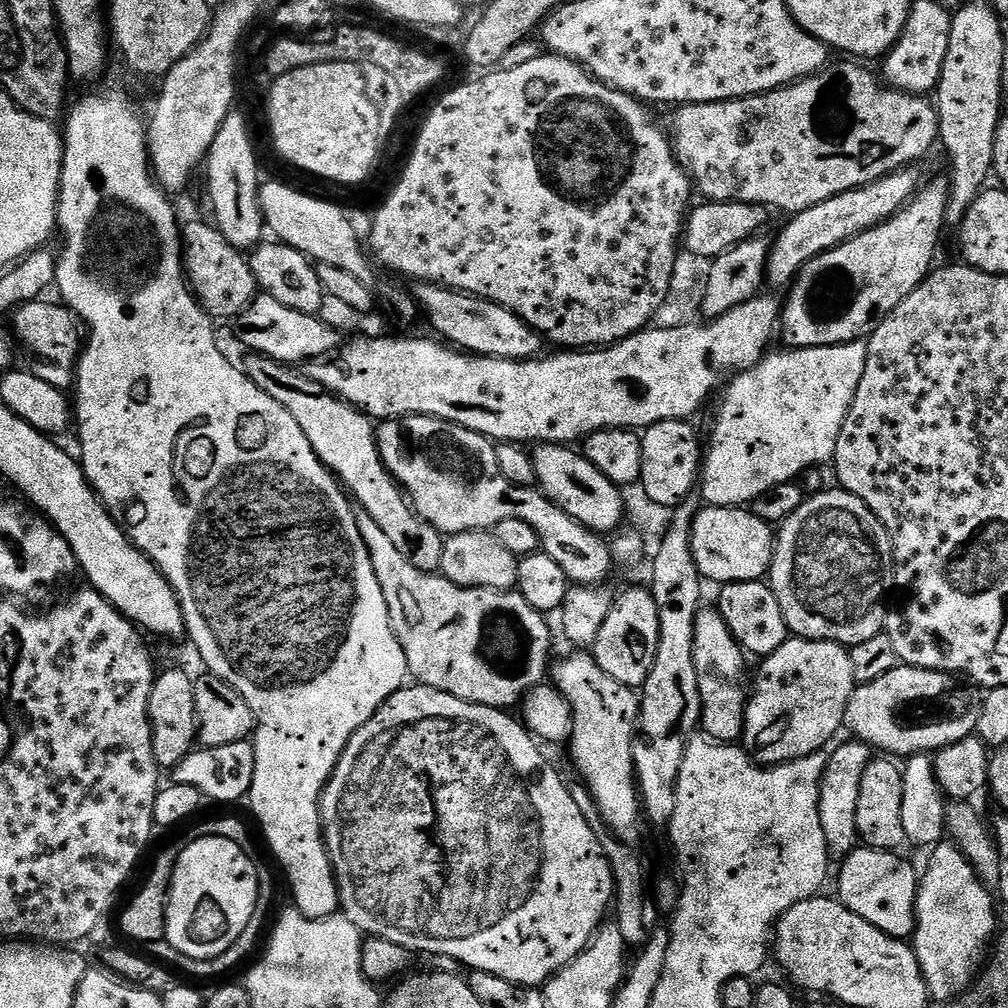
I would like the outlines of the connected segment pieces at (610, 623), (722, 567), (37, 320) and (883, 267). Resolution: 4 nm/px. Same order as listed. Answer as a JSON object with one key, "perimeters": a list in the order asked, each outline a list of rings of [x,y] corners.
{"perimeters":[[[[647,587],[628,588],[613,599],[610,614],[606,614],[606,622],[602,622],[602,630],[598,630],[598,638],[591,645],[590,652],[598,666],[602,666],[602,670],[614,678],[614,682],[622,682],[630,689],[640,690],[654,666],[659,637],[658,606],[651,591]]],[[[701,507],[692,523],[692,549],[694,562],[705,581],[713,580],[716,586],[734,582],[763,581],[772,566],[772,554],[776,550],[773,525],[758,518],[747,507]]],[[[37,298],[26,302],[21,308],[11,313],[10,331],[36,361],[30,364],[30,371],[42,382],[61,390],[73,387],[76,378],[76,363],[80,360],[82,337],[86,328],[79,316],[63,302],[51,304],[48,298]]],[[[947,179],[936,180],[919,189],[905,204],[901,212],[891,216],[886,222],[850,238],[845,244],[831,248],[814,257],[791,285],[792,293],[782,304],[782,340],[792,348],[821,348],[849,344],[855,340],[867,341],[874,330],[903,300],[933,271],[932,259],[940,244],[940,231],[945,231],[944,215],[948,209]]]]}

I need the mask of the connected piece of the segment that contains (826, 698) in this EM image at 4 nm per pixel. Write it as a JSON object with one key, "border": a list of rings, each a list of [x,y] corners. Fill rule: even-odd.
{"border":[[[790,638],[782,646],[778,646],[774,654],[763,657],[759,664],[760,673],[756,676],[756,689],[752,688],[747,697],[742,737],[744,751],[757,765],[775,766],[788,764],[791,760],[806,758],[810,754],[827,749],[837,739],[836,731],[845,727],[848,703],[852,691],[858,687],[852,669],[851,651],[845,645],[829,640]]]}

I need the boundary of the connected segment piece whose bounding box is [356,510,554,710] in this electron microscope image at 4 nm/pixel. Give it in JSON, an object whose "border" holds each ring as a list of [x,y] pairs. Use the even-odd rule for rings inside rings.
{"border":[[[363,510],[357,511],[356,521],[362,542],[366,542],[368,547],[378,586],[382,586],[392,629],[406,654],[411,679],[417,685],[445,692],[466,702],[512,710],[515,704],[517,707],[521,703],[531,688],[545,683],[554,660],[552,628],[548,625],[549,617],[534,610],[530,602],[522,598],[520,591],[459,588],[442,574],[423,572],[402,558],[401,552],[394,547],[394,542],[390,542],[390,537],[379,528],[374,518],[370,518],[370,514]]]}

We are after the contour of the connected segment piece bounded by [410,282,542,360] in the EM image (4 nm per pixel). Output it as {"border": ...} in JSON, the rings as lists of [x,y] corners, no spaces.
{"border":[[[416,282],[410,295],[421,313],[428,315],[432,328],[441,341],[474,356],[493,356],[503,360],[531,360],[539,357],[542,337],[521,316],[469,292],[459,292],[441,284]]]}

